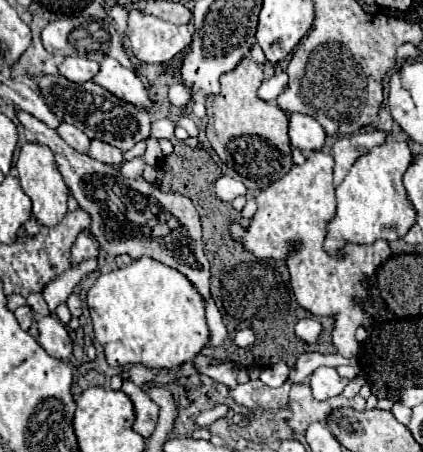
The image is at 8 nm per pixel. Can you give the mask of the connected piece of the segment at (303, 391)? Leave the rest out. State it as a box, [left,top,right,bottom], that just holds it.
[288,383,364,433]

